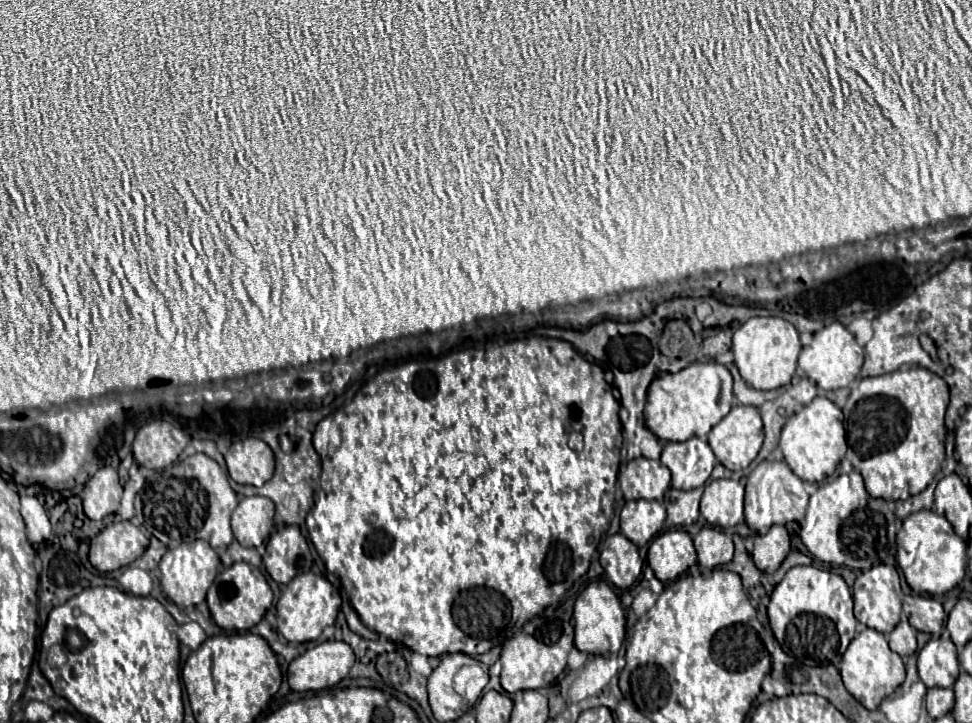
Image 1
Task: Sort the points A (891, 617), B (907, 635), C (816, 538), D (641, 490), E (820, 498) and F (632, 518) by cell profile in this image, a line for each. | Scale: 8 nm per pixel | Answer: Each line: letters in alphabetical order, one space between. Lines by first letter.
A
B
C E
D
F

